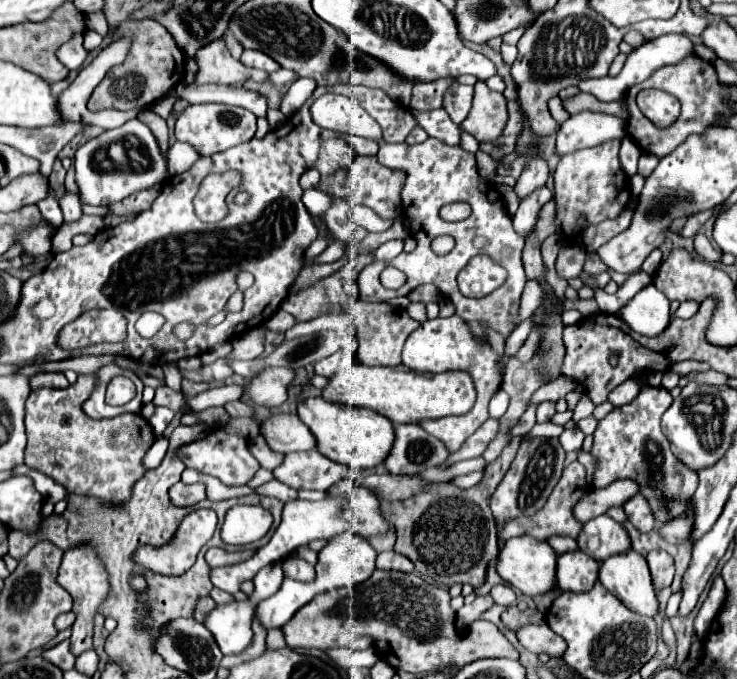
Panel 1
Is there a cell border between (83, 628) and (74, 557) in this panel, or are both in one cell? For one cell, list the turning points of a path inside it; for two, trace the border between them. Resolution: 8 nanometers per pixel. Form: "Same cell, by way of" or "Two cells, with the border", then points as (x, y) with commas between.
Same cell, by way of (83, 590)

